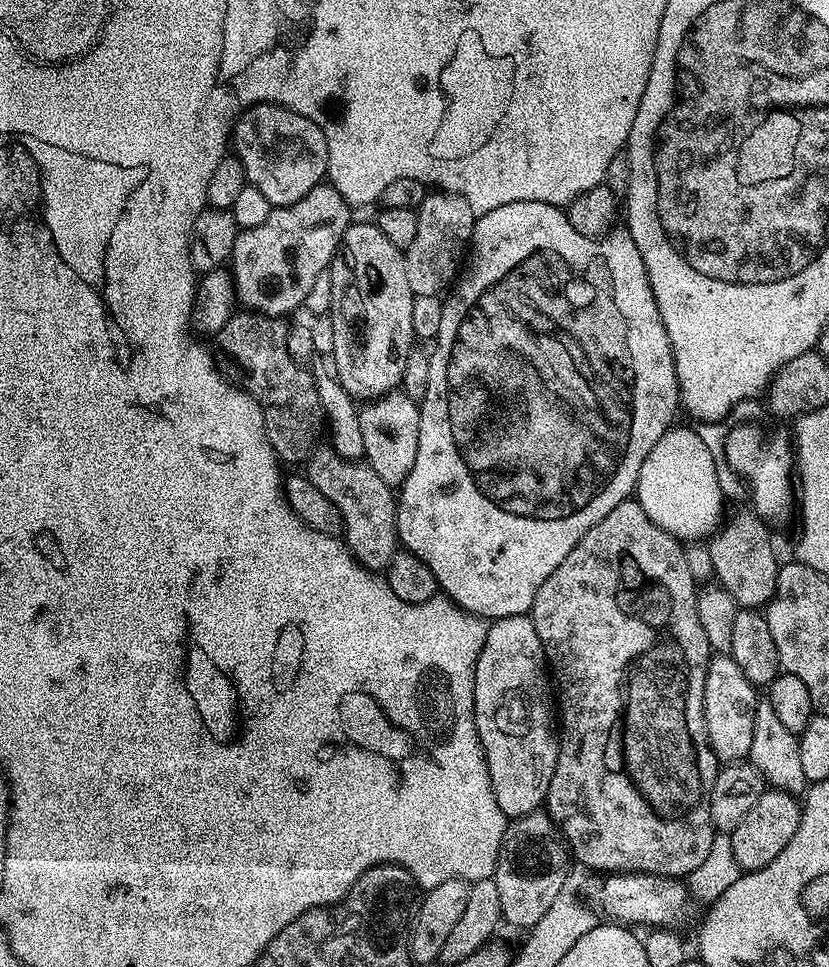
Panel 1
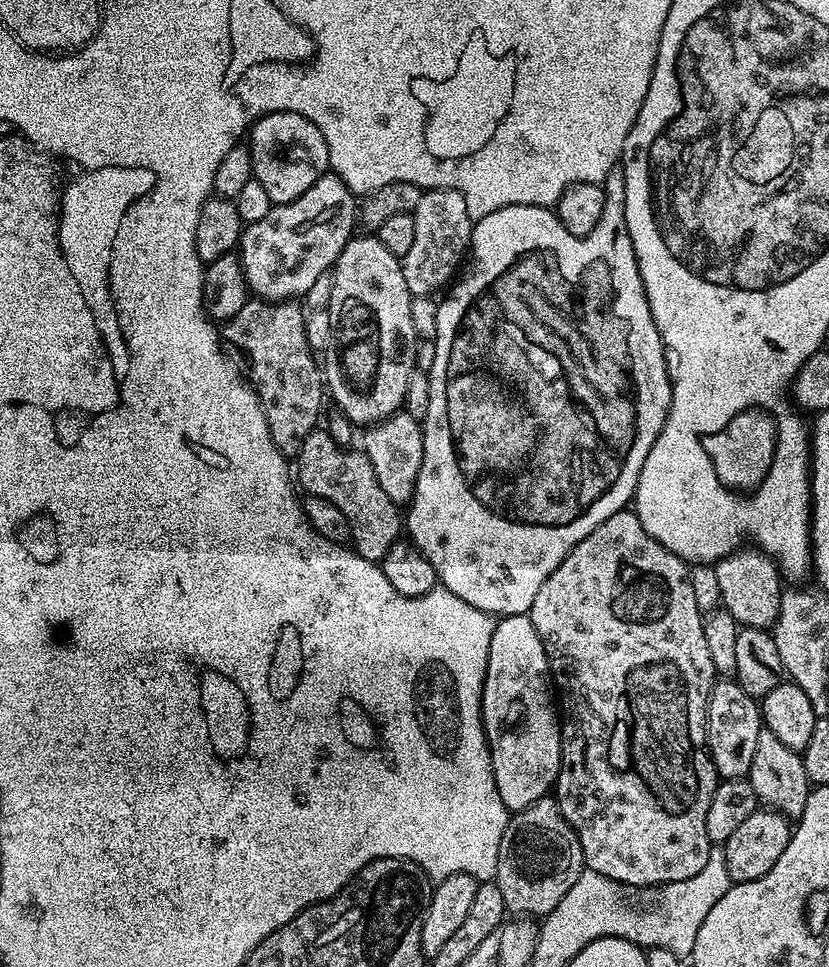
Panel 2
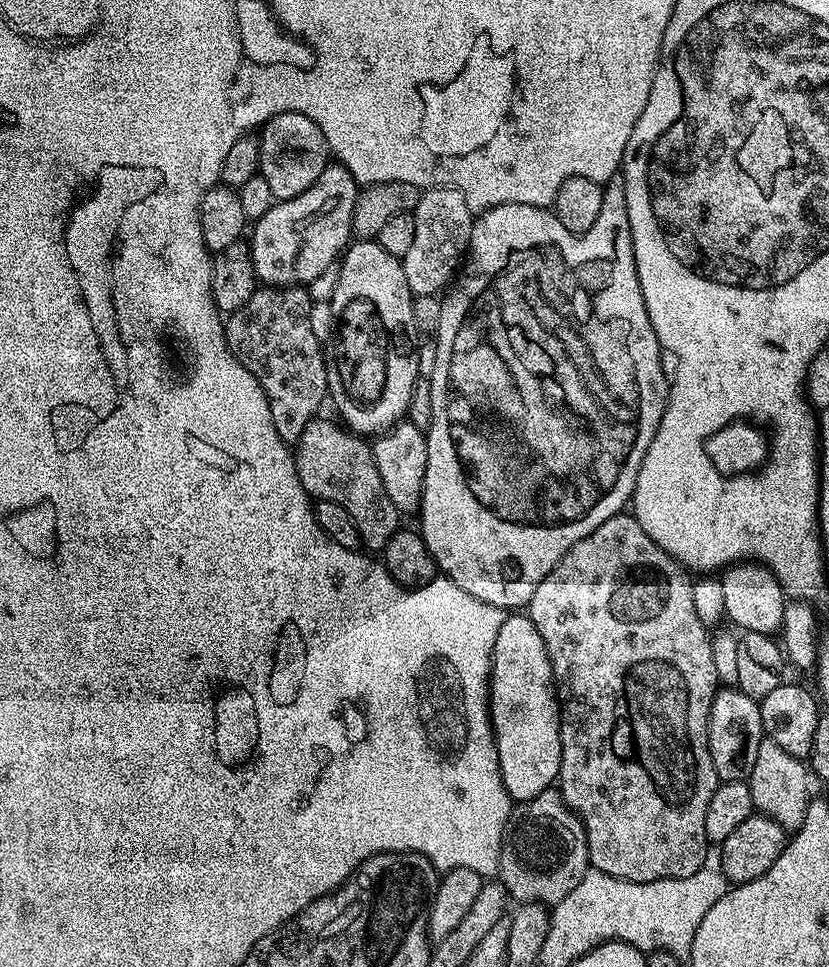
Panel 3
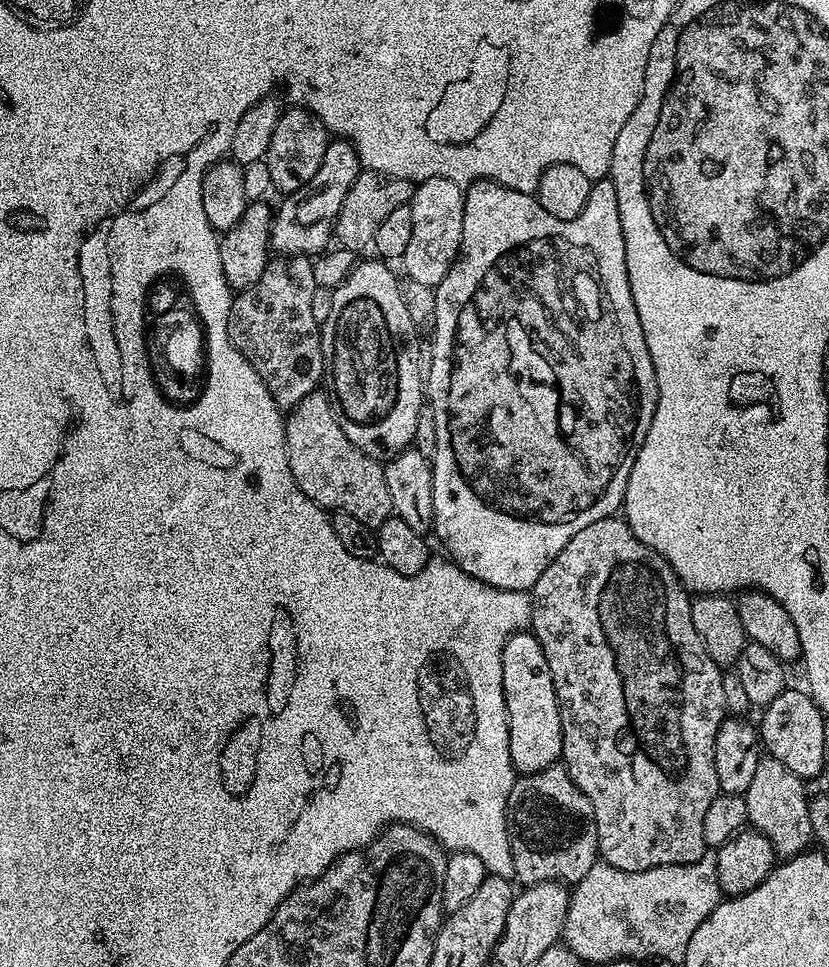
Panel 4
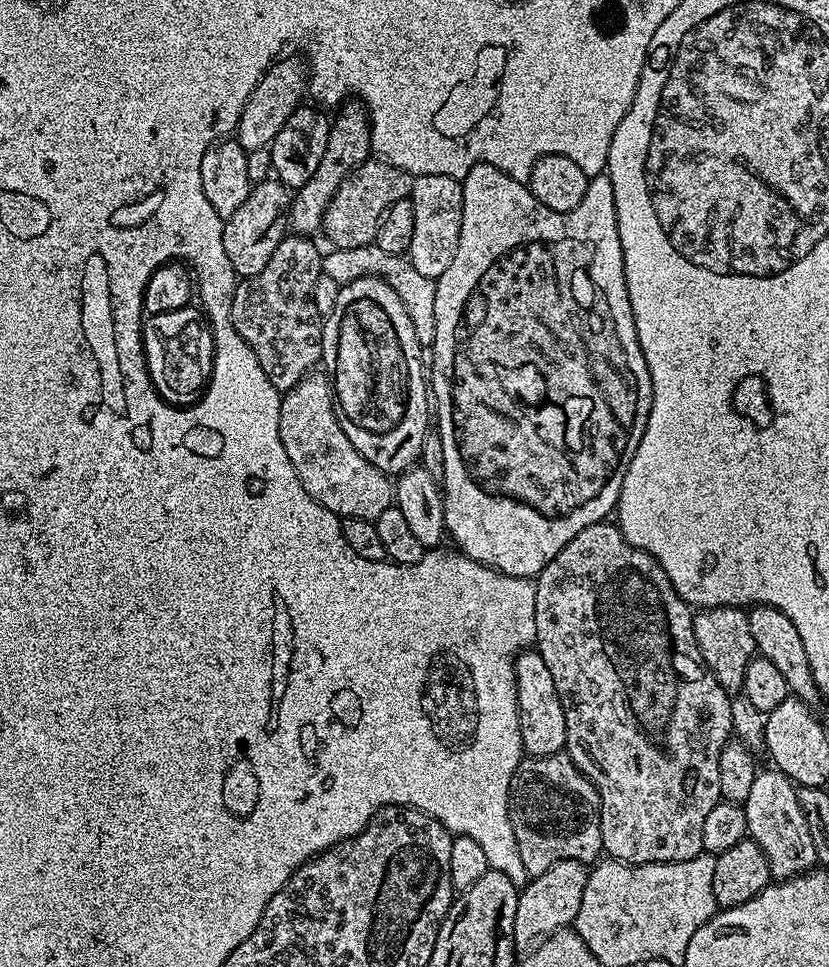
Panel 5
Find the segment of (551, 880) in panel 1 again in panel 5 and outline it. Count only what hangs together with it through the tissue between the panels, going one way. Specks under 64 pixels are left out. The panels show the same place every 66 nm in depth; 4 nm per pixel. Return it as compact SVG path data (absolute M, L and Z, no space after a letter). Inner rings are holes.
M567 751L521 759L512 775L508 794L511 804L508 813L518 842L518 854L529 877L550 870L550 866L563 860L592 862L601 855L604 843L600 829L600 795L592 779L582 774Z

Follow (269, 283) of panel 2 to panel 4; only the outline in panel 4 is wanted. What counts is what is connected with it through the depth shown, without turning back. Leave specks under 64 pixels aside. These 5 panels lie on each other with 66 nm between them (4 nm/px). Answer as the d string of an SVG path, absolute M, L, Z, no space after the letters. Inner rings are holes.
M336 138L328 143L326 154L322 154L322 166L318 166L318 174L314 174L306 186L285 195L280 209L275 209L271 251L276 254L303 254L309 258L323 253L333 239L338 210L342 202L346 202L346 194L350 194L350 186L354 186L361 171L360 159L347 140Z

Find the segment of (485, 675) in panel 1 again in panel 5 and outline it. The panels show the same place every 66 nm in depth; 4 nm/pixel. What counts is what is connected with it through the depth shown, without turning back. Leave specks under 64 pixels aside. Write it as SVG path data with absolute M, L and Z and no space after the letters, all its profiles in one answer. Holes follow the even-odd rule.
M525 650L516 658L516 693L518 694L518 714L520 733L524 751L528 756L549 756L561 751L567 745L566 714L554 686L554 677L542 662L542 654L535 650Z

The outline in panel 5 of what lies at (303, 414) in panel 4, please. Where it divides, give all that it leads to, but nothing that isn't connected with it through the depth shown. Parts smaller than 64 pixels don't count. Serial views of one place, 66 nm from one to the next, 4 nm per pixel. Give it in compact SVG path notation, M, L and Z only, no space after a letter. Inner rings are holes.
M313 370L280 397L280 437L286 446L286 458L294 466L306 494L326 510L341 518L362 518L373 522L382 510L393 507L394 484L385 473L379 472L346 438L338 409L334 403L334 384Z

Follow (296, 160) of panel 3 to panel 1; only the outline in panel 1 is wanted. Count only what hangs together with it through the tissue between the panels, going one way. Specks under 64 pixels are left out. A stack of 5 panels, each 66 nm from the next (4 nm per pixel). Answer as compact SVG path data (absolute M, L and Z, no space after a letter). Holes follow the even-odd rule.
M256 104L240 115L230 137L234 155L239 160L244 179L249 185L257 187L263 197L277 208L288 208L290 205L306 198L328 175L328 147L319 123L315 119L303 116L303 111L295 107L283 108L280 104Z

